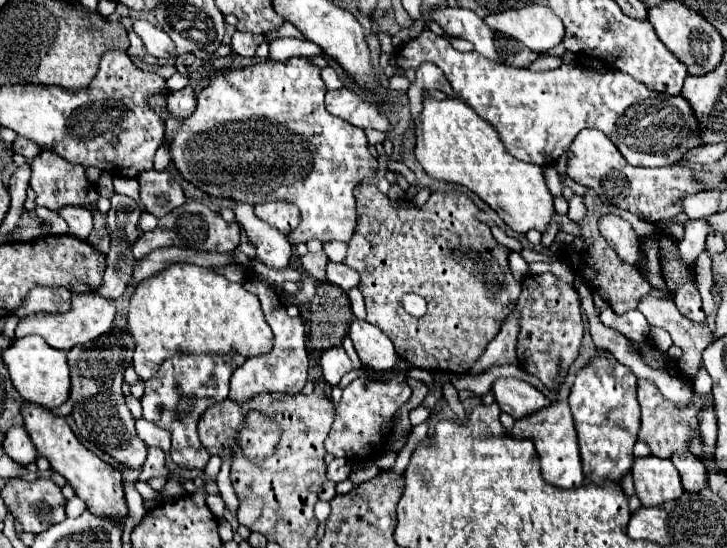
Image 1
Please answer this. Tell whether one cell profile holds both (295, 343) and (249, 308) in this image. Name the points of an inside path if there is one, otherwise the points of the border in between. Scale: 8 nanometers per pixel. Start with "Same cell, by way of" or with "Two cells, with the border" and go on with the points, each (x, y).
Two cells, with the border (243, 283), (245, 288), (259, 299), (265, 320), (271, 327), (273, 335), (270, 352), (250, 357), (248, 361)

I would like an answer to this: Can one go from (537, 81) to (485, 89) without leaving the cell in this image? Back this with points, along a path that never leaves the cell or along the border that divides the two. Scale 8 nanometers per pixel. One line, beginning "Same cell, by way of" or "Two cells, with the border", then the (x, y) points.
Same cell, by way of (533, 92), (496, 88)

